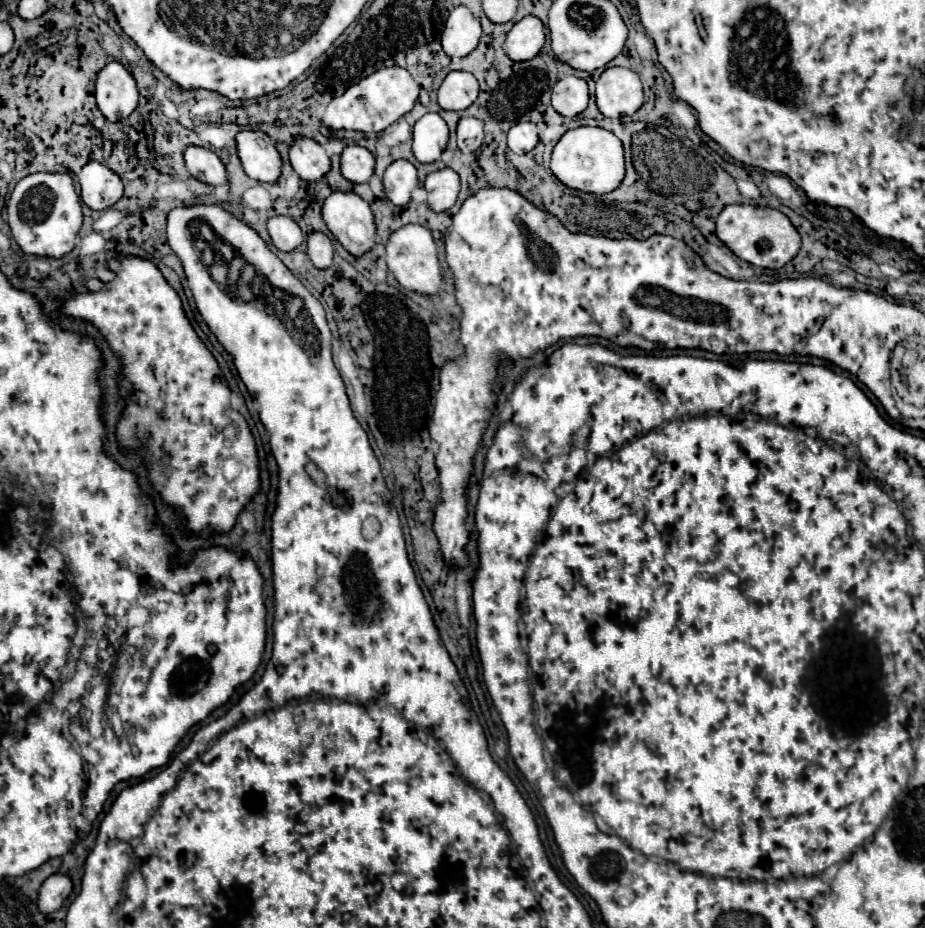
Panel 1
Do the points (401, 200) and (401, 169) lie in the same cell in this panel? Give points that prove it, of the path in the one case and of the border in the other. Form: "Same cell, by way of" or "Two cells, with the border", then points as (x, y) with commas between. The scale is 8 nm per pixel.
Same cell, by way of (406, 185)

